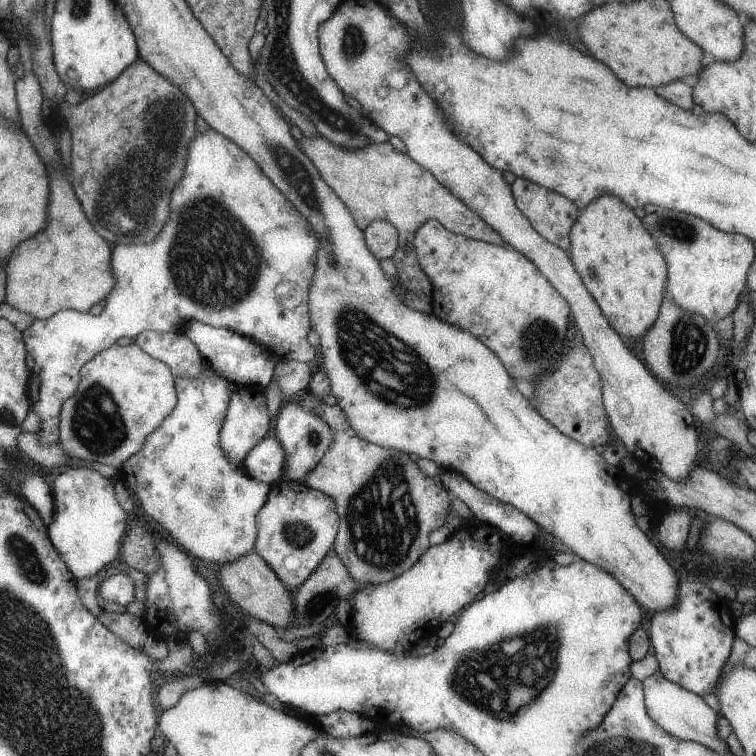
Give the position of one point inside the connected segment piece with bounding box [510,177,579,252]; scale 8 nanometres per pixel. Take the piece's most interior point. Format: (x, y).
(552, 216)

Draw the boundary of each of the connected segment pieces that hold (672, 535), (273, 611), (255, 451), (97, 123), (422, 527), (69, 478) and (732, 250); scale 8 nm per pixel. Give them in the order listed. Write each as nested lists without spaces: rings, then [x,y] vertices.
[[[669,508],[666,514],[656,524],[657,541],[665,550],[678,553],[686,548],[687,535],[691,519],[686,510]]]
[[[254,551],[234,562],[222,564],[217,578],[228,597],[247,613],[247,617],[264,621],[280,634],[293,627],[292,591],[277,579],[272,568]]]
[[[275,438],[260,441],[245,456],[240,466],[245,474],[261,483],[273,484],[283,473],[285,454]]]
[[[137,58],[137,61],[126,68],[113,82],[105,85],[103,90],[87,95],[87,98],[77,105],[67,104],[67,108],[69,108],[69,126],[71,126],[71,179],[69,182],[75,197],[80,202],[80,208],[85,212],[93,230],[106,242],[112,243],[114,246],[121,244],[137,245],[138,243],[155,241],[163,226],[167,224],[171,194],[177,186],[177,182],[183,176],[187,160],[185,148],[188,148],[197,134],[195,118],[198,115],[196,108],[192,106],[189,98],[177,86],[169,83],[167,79],[160,76],[141,58]]]
[[[323,403],[312,410],[331,428],[332,444],[320,459],[320,463],[303,480],[303,484],[327,495],[336,506],[335,510],[339,514],[339,532],[331,552],[335,552],[347,573],[360,586],[389,583],[416,565],[429,548],[427,534],[437,526],[445,525],[447,492],[443,490],[443,484],[439,484],[441,480],[437,476],[425,476],[406,453],[379,447],[357,437],[350,429],[345,412],[341,411],[339,406]]]
[[[70,467],[65,474],[61,474],[54,481],[56,516],[54,522],[48,526],[49,535],[55,547],[64,556],[69,571],[72,572],[73,578],[77,581],[97,575],[105,567],[105,564],[111,562],[119,552],[119,538],[125,530],[127,514],[117,504],[115,494],[113,494],[113,486],[114,484],[111,484],[111,480],[109,480],[109,475],[103,478],[101,472],[83,468]]]
[[[657,208],[653,214],[645,214],[641,222],[645,222],[649,230],[653,230],[653,238],[657,238],[657,247],[661,246],[661,254],[665,254],[665,262],[668,263],[666,290],[670,300],[684,312],[701,316],[712,324],[729,317],[739,304],[740,294],[746,286],[748,271],[754,262],[755,248],[749,239],[742,235],[719,231],[695,216],[665,208]]]

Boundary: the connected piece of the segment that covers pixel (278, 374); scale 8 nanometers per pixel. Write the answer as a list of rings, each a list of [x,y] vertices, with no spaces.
[[[296,361],[277,362],[272,378],[277,382],[281,400],[286,400],[293,394],[304,392],[312,373],[313,364]]]

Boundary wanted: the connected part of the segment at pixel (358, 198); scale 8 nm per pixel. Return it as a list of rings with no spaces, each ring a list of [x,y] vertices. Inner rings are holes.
[[[316,135],[314,138],[303,136],[300,146],[301,151],[312,160],[313,167],[324,182],[348,208],[361,231],[377,220],[389,222],[396,228],[399,242],[396,253],[391,257],[397,268],[395,283],[407,291],[426,296],[432,292],[431,283],[418,266],[412,246],[415,230],[429,219],[437,220],[447,231],[466,238],[497,247],[508,246],[472,208],[437,183],[427,170],[409,159],[407,154],[395,150],[388,141],[355,151],[345,151],[343,147],[337,147],[335,143],[329,143],[327,139]]]

